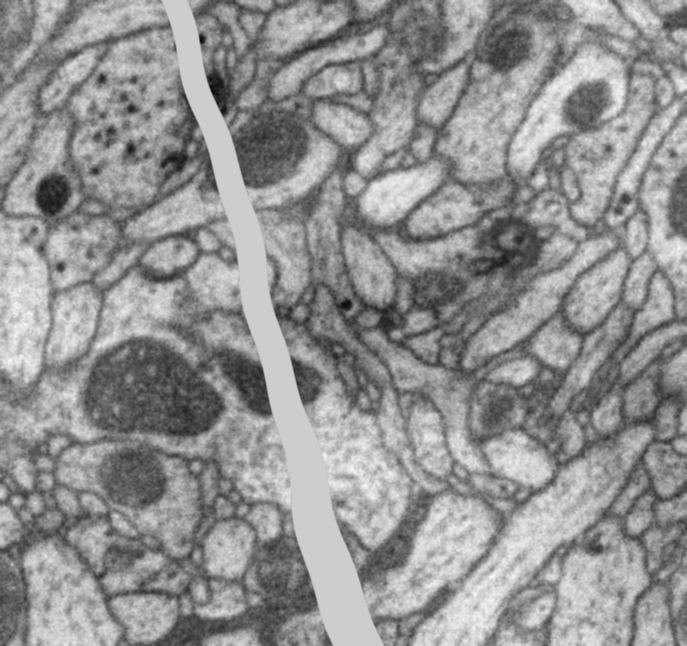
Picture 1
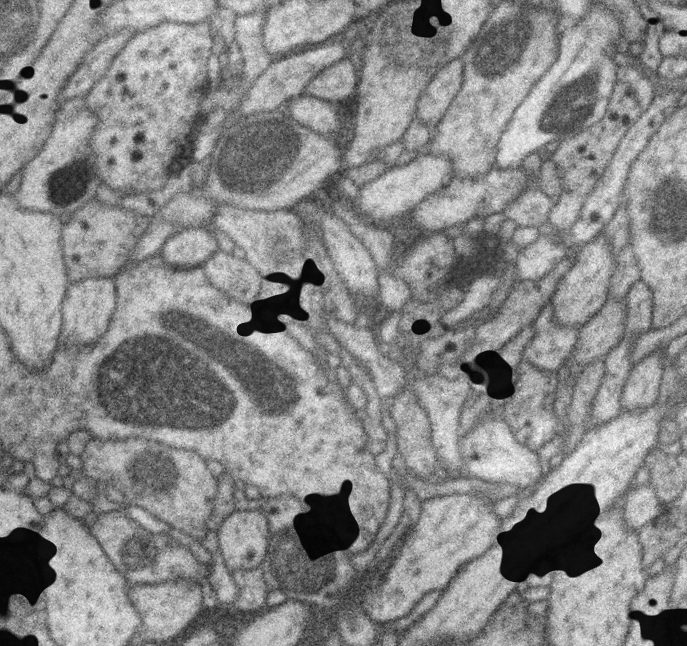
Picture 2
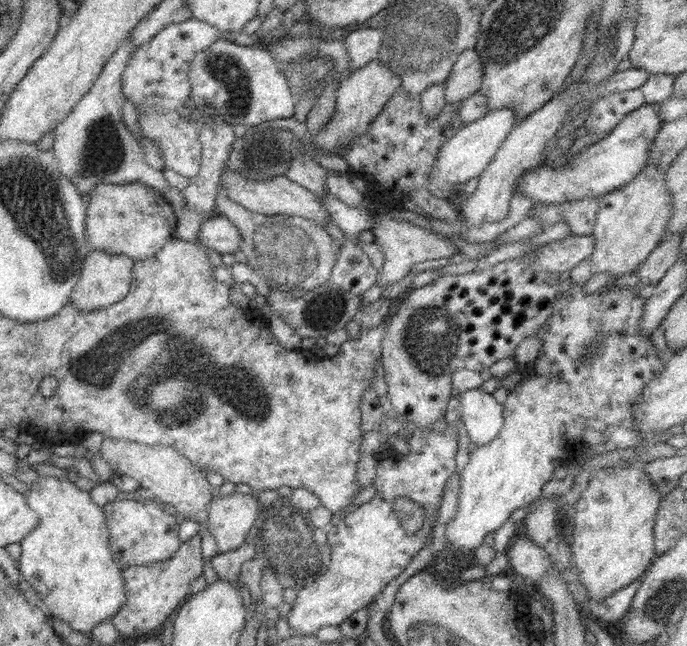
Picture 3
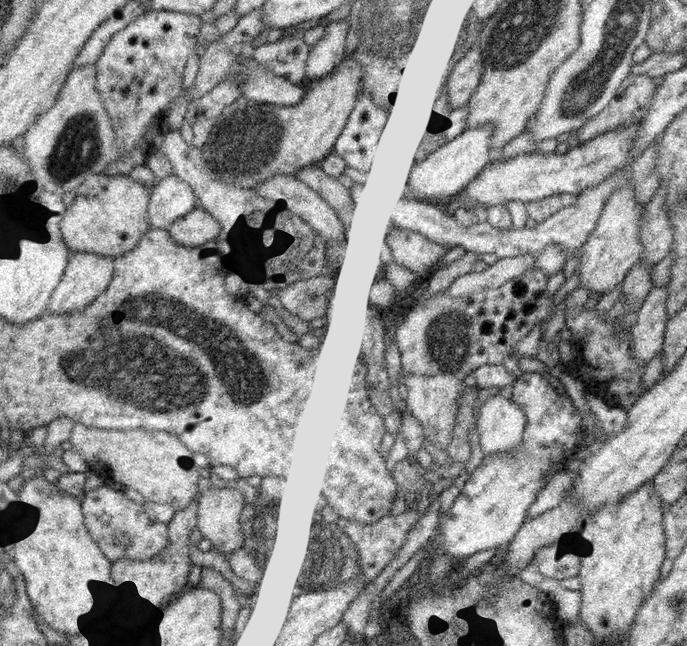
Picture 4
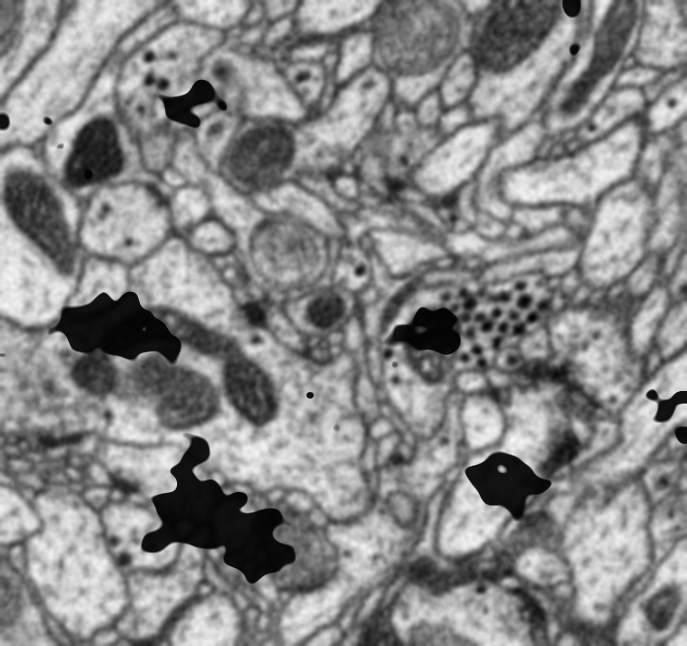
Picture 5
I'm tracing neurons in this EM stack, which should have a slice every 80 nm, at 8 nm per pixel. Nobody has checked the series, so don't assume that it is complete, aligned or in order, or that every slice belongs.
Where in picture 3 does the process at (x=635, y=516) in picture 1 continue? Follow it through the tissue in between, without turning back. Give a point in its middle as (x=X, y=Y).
(x=665, y=473)

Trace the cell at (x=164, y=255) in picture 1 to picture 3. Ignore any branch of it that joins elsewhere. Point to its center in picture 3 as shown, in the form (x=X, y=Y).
(x=216, y=234)

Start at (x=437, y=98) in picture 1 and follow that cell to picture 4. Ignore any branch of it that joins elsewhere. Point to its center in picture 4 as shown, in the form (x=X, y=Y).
(x=466, y=76)

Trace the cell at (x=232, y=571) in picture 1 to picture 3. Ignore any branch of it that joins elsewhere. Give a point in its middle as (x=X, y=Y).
(x=229, y=519)

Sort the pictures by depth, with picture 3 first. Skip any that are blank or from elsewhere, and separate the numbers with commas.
3, 5, 4, 2, 1

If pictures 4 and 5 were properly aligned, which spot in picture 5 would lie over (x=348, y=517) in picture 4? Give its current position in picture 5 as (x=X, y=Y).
(x=333, y=522)

